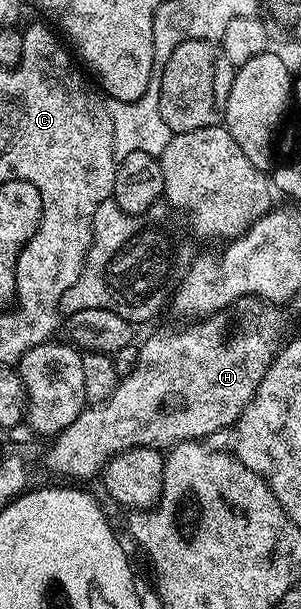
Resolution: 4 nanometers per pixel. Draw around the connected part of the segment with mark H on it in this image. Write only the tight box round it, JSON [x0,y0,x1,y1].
[45,297,285,483]

